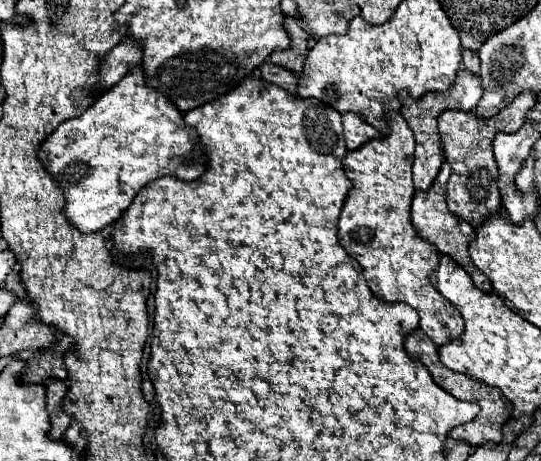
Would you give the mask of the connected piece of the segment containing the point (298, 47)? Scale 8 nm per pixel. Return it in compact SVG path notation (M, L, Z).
M286 17L286 31L292 39L292 45L286 51L274 51L270 55L270 61L292 71L294 75L300 75L308 53L308 31L302 29L302 25L292 17Z

